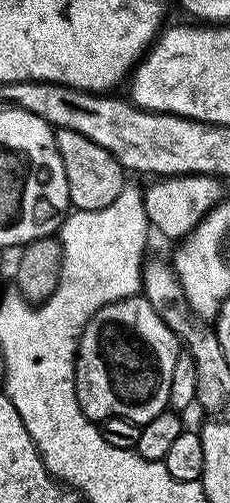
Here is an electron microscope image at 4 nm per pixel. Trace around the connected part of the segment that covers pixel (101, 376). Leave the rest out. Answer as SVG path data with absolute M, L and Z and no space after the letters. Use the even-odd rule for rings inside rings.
M144 296L107 304L91 316L77 344L79 408L98 424L107 418L126 418L138 424L155 420L169 405L171 372L175 372L178 357L177 334L167 328Z

